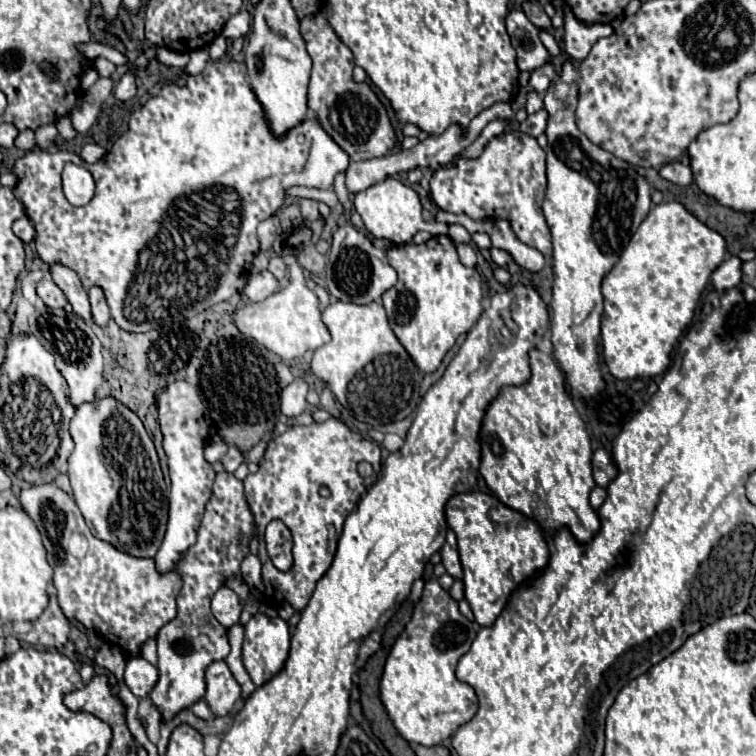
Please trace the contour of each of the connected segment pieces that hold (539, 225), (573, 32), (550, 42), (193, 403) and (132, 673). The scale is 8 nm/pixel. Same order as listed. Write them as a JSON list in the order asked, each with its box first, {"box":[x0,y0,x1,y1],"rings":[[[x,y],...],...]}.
[{"box":[431,129,551,255],"rings":[[[517,129],[491,139],[479,159],[461,159],[453,167],[441,167],[431,177],[431,197],[443,211],[465,213],[473,219],[509,219],[515,235],[525,245],[551,255],[549,227],[541,209],[545,187],[545,151],[533,137]]]},{"box":[563,9,613,59],"rings":[[[571,9],[565,11],[565,25],[563,25],[563,49],[571,59],[585,59],[591,51],[591,47],[601,39],[609,37],[613,33],[611,25],[605,23],[579,23],[575,15],[571,15]]]},{"box":[540,30,561,56],"rings":[[[541,30],[540,40],[542,41],[543,45],[546,47],[551,56],[558,56],[561,53],[559,44],[548,31]]]},{"box":[155,381,215,573],"rings":[[[175,381],[169,387],[161,389],[159,395],[159,423],[163,431],[163,449],[169,457],[169,475],[171,475],[171,489],[169,489],[169,523],[163,545],[155,555],[155,565],[159,573],[175,571],[175,563],[183,559],[183,551],[191,547],[197,539],[199,523],[203,519],[203,511],[207,499],[211,497],[211,487],[215,481],[215,471],[211,463],[203,457],[203,447],[207,443],[211,423],[203,415],[203,401],[195,387],[187,381]]]},{"box":[125,655,157,697],"rings":[[[141,655],[131,657],[125,667],[125,685],[131,689],[135,697],[147,697],[147,693],[157,683],[157,667],[147,663]]]}]

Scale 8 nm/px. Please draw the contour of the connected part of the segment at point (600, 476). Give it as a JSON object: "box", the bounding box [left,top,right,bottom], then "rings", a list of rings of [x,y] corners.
{"box":[593,449,615,487],"rings":[[[597,449],[593,453],[593,479],[599,487],[607,487],[607,483],[615,479],[615,461],[605,449]]]}

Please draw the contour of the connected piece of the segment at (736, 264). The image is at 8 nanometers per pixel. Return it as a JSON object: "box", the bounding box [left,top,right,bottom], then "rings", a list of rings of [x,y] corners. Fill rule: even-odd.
{"box":[711,257,741,289],"rings":[[[727,257],[711,275],[711,283],[715,289],[731,289],[741,283],[741,265],[739,257]]]}

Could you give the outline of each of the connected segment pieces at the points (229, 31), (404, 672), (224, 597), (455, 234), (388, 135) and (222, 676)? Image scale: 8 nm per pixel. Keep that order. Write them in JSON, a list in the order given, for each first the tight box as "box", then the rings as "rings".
[{"box":[221,11,249,39],"rings":[[[241,11],[225,23],[221,35],[225,39],[239,39],[239,37],[245,37],[247,33],[249,33],[249,15],[247,15],[247,11]]]},{"box":[381,579,479,745],"rings":[[[429,579],[405,631],[385,661],[381,677],[381,701],[397,733],[409,745],[441,745],[477,713],[479,701],[473,687],[455,677],[457,663],[469,651],[475,635],[473,623],[459,613],[457,601],[441,589],[437,579]]]},{"box":[211,587,241,627],"rings":[[[219,587],[219,591],[213,595],[211,599],[211,609],[213,609],[213,615],[215,619],[225,627],[233,627],[237,621],[239,621],[239,615],[241,615],[241,603],[239,603],[239,597],[235,595],[233,589],[229,587]]]},{"box":[449,225,471,243],"rings":[[[449,225],[449,237],[453,241],[463,241],[463,243],[471,243],[471,235],[465,231],[465,227],[461,225]]]},{"box":[301,13,397,159],"rings":[[[317,13],[301,19],[301,35],[307,45],[307,53],[313,59],[311,83],[309,83],[309,109],[317,117],[319,125],[331,139],[353,159],[375,159],[389,153],[397,143],[387,111],[375,91],[367,83],[353,81],[353,55],[339,41],[327,19]]]},{"box":[205,661,241,717],"rings":[[[225,661],[211,663],[205,673],[205,679],[207,679],[205,701],[209,709],[213,711],[213,715],[223,717],[231,713],[235,703],[241,699],[241,687],[231,675],[227,663]]]}]

